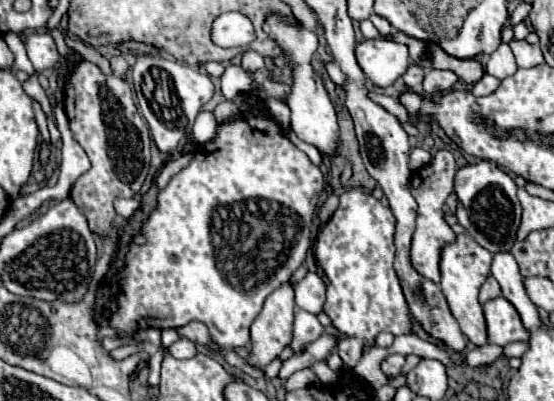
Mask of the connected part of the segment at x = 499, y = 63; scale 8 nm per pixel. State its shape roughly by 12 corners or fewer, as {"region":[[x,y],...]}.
{"region":[[512,26],[502,30],[502,44],[490,56],[486,72],[504,80],[518,66],[508,42],[514,36]]}

